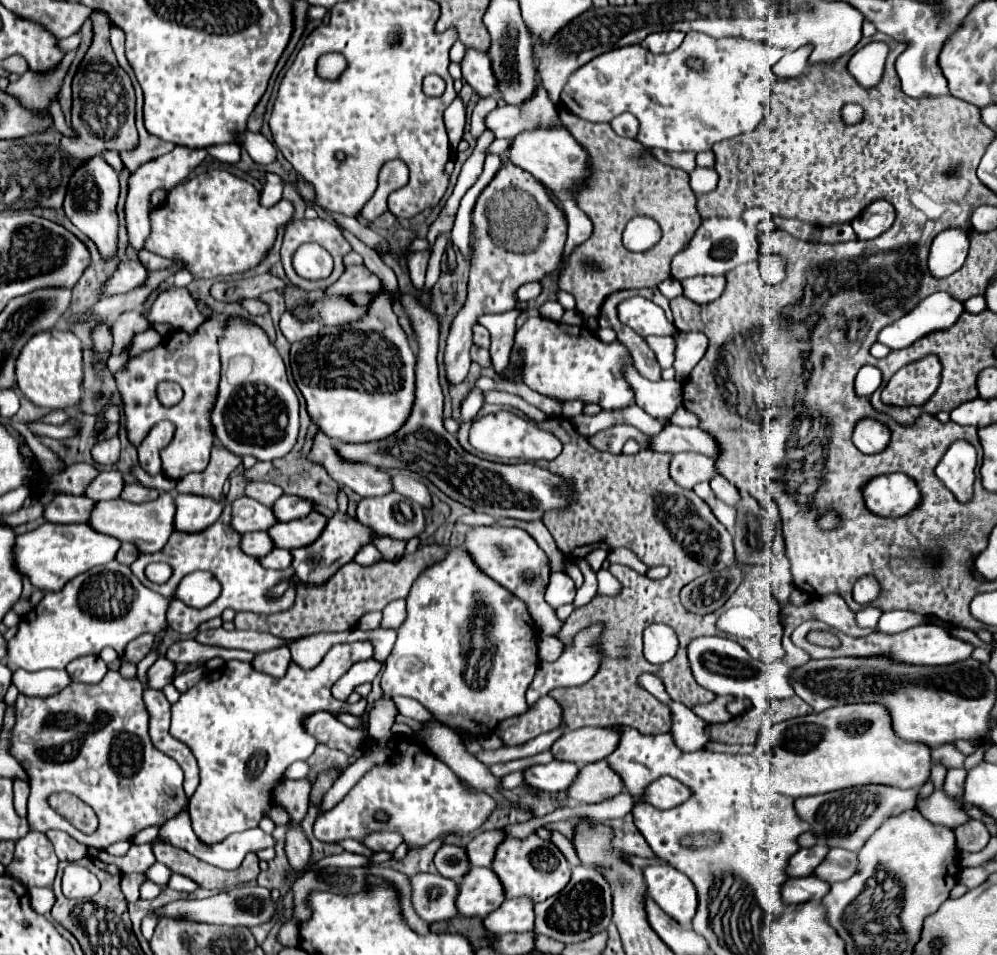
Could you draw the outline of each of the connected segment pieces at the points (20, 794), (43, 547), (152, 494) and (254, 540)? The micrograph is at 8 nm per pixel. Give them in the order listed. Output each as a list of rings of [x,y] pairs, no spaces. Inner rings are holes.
[[[15,780],[15,810],[19,816],[27,816],[27,796],[29,784],[25,780]]]
[[[45,522],[41,528],[21,534],[17,538],[15,554],[19,554],[19,558],[15,564],[21,574],[27,574],[33,580],[35,588],[41,588],[47,592],[57,592],[69,580],[91,570],[93,566],[115,560],[115,554],[119,548],[121,548],[121,542],[117,538],[93,530],[93,528],[89,528],[89,524]]]
[[[135,482],[135,484],[127,484],[121,498],[123,500],[131,500],[131,502],[149,502],[155,500],[159,496],[159,490],[155,488],[145,488],[143,484]]]
[[[247,532],[243,534],[241,538],[241,548],[243,552],[251,554],[251,556],[257,556],[257,558],[263,558],[267,556],[275,546],[273,546],[273,540],[267,532]]]

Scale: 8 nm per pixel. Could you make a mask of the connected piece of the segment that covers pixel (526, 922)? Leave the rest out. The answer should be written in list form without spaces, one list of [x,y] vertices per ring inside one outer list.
[[[531,898],[505,900],[495,912],[491,912],[485,918],[485,928],[495,936],[533,930],[535,928],[533,900]]]

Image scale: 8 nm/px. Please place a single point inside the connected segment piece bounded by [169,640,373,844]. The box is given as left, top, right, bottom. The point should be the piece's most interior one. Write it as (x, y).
(245, 727)

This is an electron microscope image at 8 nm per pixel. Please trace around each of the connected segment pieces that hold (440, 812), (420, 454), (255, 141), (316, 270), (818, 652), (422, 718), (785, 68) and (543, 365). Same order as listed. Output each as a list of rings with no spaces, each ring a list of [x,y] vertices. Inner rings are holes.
[[[415,740],[399,742],[399,758],[391,766],[373,766],[349,794],[315,822],[315,836],[323,842],[339,842],[345,838],[363,840],[377,830],[397,830],[409,848],[419,848],[439,838],[443,832],[467,834],[479,828],[497,806],[487,794],[469,794],[459,778],[441,760],[425,752]],[[447,788],[457,788],[453,794]],[[375,812],[385,812],[389,820],[377,822]]]
[[[401,292],[401,306],[409,324],[413,328],[413,342],[417,350],[417,392],[415,404],[405,426],[393,436],[381,442],[369,444],[335,444],[337,452],[345,460],[363,460],[377,468],[407,468],[421,476],[427,476],[441,492],[449,498],[483,512],[489,516],[507,516],[517,520],[541,520],[549,510],[561,510],[571,500],[569,484],[563,476],[553,474],[545,468],[539,468],[531,462],[521,464],[499,464],[477,458],[463,450],[455,434],[449,434],[443,426],[443,392],[439,384],[437,370],[437,344],[439,344],[439,322],[435,312],[423,304],[415,294]]]
[[[245,132],[243,134],[243,148],[247,148],[249,156],[257,162],[257,164],[271,164],[277,158],[277,148],[273,142],[269,142],[263,134],[255,134],[255,132]]]
[[[317,243],[301,245],[294,253],[292,265],[307,280],[321,280],[333,272],[331,254]]]
[[[809,620],[809,622],[803,622],[799,628],[795,628],[795,632],[793,632],[791,638],[793,638],[793,644],[795,644],[795,646],[803,648],[811,658],[817,658],[817,660],[819,660],[819,658],[841,658],[841,656],[855,656],[855,658],[887,656],[887,658],[891,658],[891,660],[895,660],[895,662],[901,662],[901,664],[915,664],[915,666],[945,666],[945,664],[961,662],[961,660],[969,658],[971,652],[973,652],[973,646],[971,646],[971,644],[953,638],[945,628],[935,626],[935,624],[921,624],[921,626],[909,628],[909,630],[899,632],[899,634],[871,632],[869,636],[863,636],[863,638],[851,638],[851,636],[845,636],[845,634],[837,632],[835,628],[831,628],[831,626],[825,624],[825,622]],[[813,628],[829,630],[829,632],[833,632],[835,636],[839,636],[841,648],[823,648],[823,646],[809,644],[809,642],[807,642],[807,632],[813,630]]]
[[[395,696],[393,700],[395,700],[399,712],[401,712],[403,716],[407,716],[407,718],[413,718],[413,720],[419,720],[419,722],[433,722],[433,720],[435,720],[433,714],[431,714],[427,708],[423,708],[423,704],[419,704],[419,702],[413,700],[413,698]]]
[[[799,48],[795,52],[785,52],[785,56],[773,66],[773,72],[779,78],[801,76],[809,68],[809,48]]]
[[[527,318],[527,322],[517,330],[515,336],[515,346],[513,346],[513,356],[511,356],[511,366],[513,368],[517,362],[525,362],[523,366],[523,382],[545,396],[557,398],[557,400],[585,400],[589,402],[597,402],[601,404],[603,410],[617,410],[617,408],[625,408],[629,404],[635,402],[633,390],[629,386],[629,382],[623,376],[623,368],[629,366],[629,362],[633,362],[629,350],[619,342],[601,342],[591,330],[587,330],[585,326],[569,326],[563,322],[553,322],[547,318]]]

